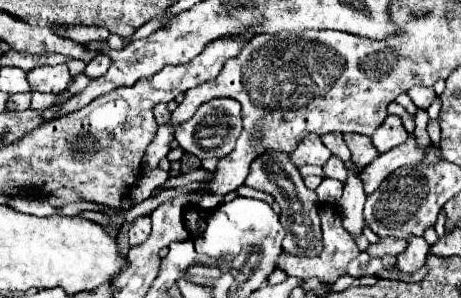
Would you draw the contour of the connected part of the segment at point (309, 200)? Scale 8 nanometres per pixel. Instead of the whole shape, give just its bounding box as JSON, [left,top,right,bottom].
[245,153,323,257]

